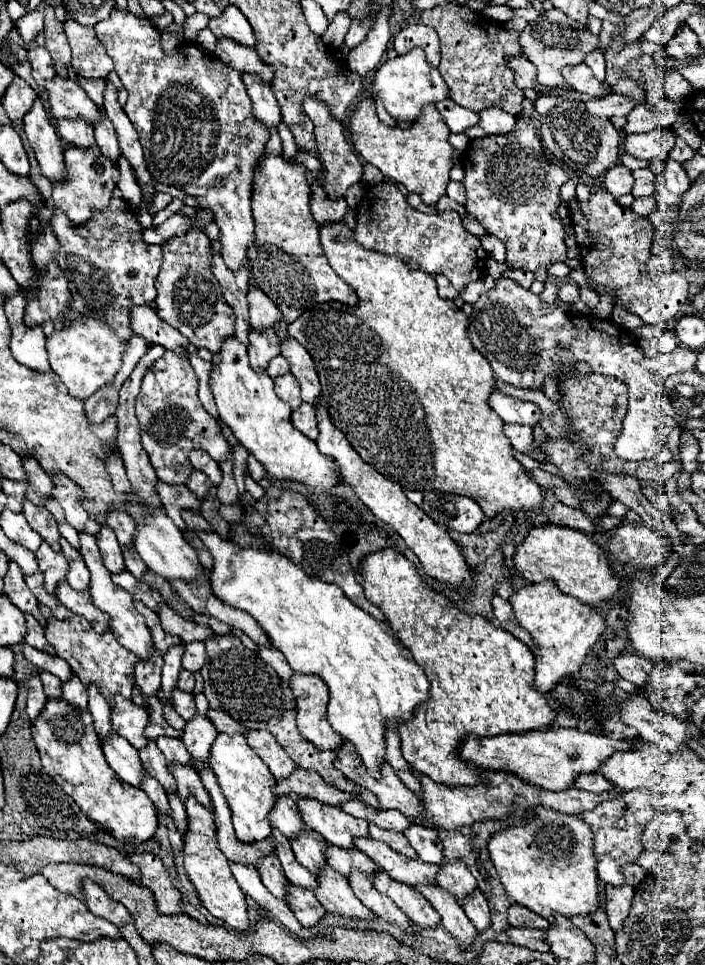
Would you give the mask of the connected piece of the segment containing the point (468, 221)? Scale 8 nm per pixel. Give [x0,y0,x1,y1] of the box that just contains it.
[463,213,486,237]

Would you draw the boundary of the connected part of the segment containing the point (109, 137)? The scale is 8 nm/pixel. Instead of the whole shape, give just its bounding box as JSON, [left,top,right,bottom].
[95,120,121,164]

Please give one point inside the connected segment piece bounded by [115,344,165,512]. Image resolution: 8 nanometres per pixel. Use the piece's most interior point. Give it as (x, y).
(142, 476)

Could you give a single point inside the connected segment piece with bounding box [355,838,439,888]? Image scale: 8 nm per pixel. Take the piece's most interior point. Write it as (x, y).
(411, 872)

